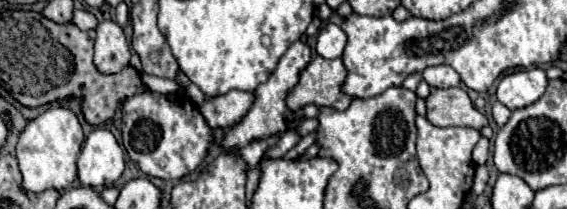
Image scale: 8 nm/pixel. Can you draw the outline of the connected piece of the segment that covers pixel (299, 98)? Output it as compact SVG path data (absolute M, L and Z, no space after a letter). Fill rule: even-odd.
M314 57L302 71L300 83L292 89L286 103L292 111L298 111L308 103L344 111L354 101L354 97L344 93L344 81L346 67L342 65L342 59L328 61L322 57Z

